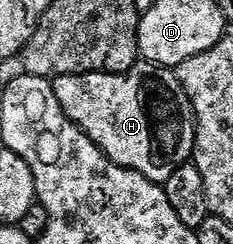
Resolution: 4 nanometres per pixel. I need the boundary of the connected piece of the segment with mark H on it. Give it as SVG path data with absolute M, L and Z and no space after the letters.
M137 61L125 74L71 74L52 82L58 104L69 120L89 138L112 162L127 170L138 172L152 182L165 183L177 168L193 157L196 149L196 113L182 84L176 79L175 69L153 66L151 62Z

